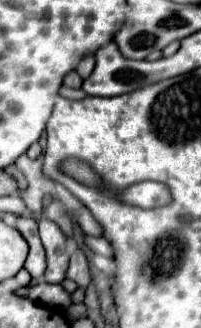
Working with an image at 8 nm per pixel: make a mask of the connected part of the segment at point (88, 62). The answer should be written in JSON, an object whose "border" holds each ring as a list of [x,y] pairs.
{"border":[[[86,56],[80,64],[78,64],[78,68],[76,68],[76,72],[80,74],[80,78],[82,80],[86,80],[86,78],[90,78],[90,72],[94,70],[94,64],[96,64],[96,60],[94,60],[94,56]]]}

